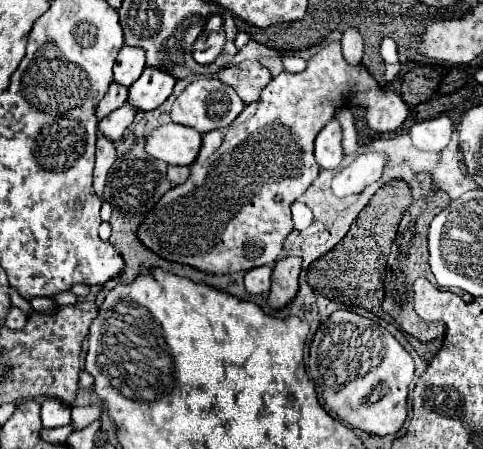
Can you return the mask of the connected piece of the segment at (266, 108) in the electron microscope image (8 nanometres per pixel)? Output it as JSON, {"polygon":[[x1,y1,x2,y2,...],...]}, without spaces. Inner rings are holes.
{"polygon":[[333,41,309,59,305,71,273,77,259,101,245,105,233,125,225,127,217,145,209,141,211,135,203,135,203,147,197,161,191,165,189,181,161,197,153,213,139,227,141,243,169,261,185,263,205,273,235,273,261,265,271,267,281,255,287,235,293,231,289,205,303,195,319,175,319,165,313,157,313,141,319,129,323,129,341,107,361,107,367,125,377,133,397,131,407,119,407,103,401,95,385,91,363,63,351,65,343,57,341,43]]}

